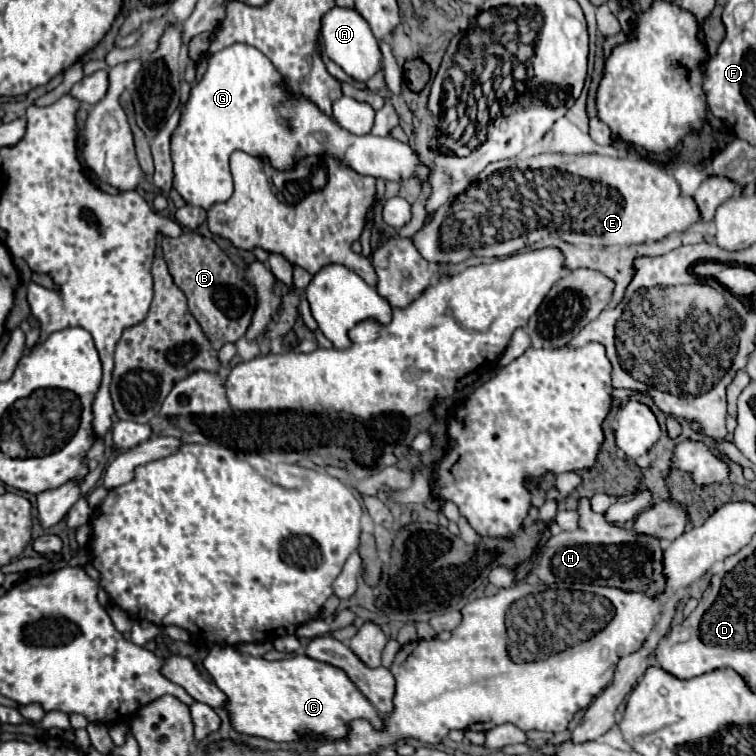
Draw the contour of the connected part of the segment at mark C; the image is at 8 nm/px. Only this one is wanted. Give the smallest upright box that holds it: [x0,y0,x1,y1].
[203,645,383,743]

